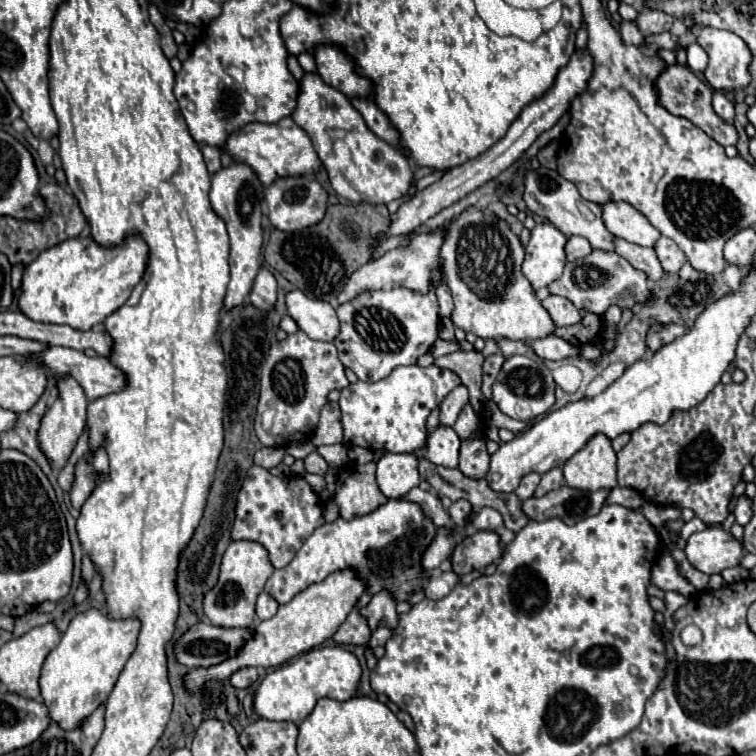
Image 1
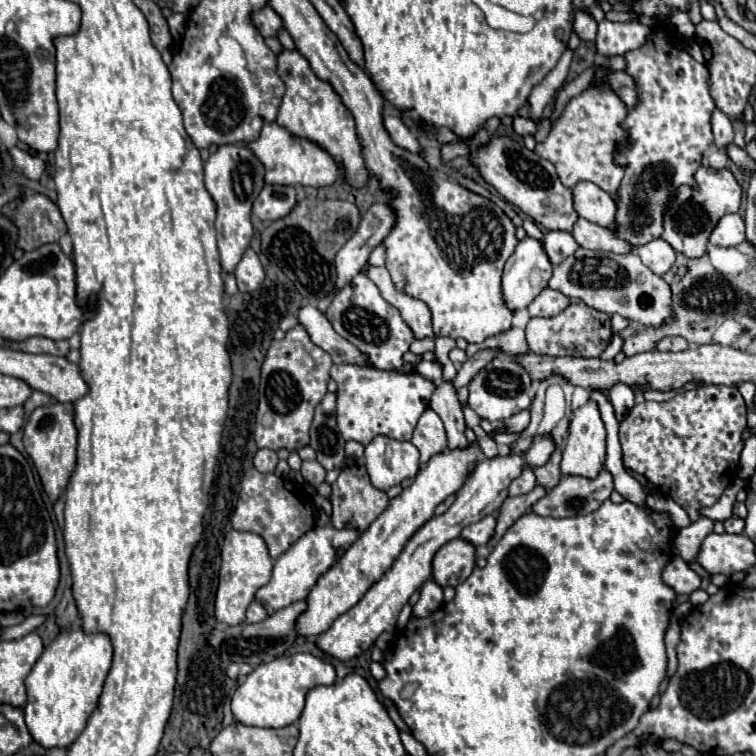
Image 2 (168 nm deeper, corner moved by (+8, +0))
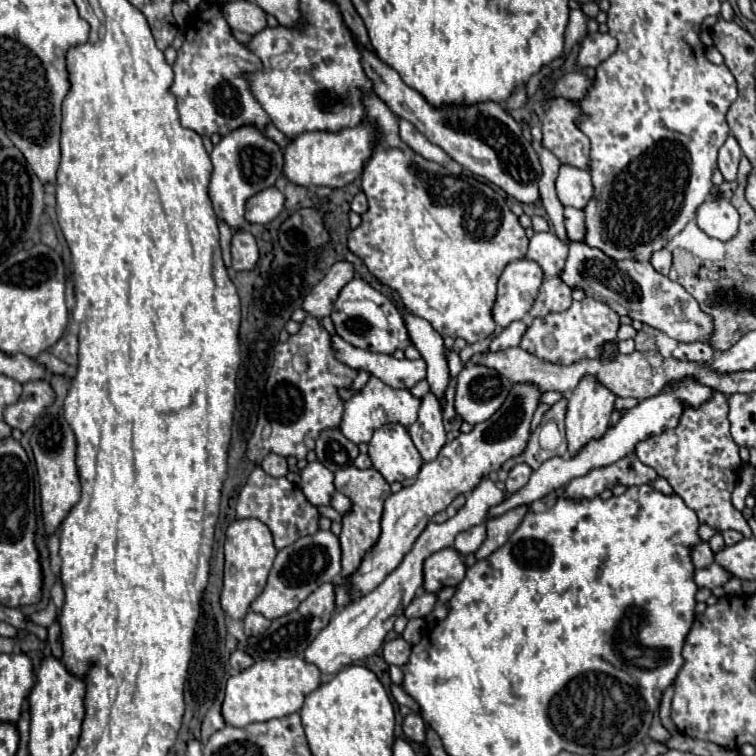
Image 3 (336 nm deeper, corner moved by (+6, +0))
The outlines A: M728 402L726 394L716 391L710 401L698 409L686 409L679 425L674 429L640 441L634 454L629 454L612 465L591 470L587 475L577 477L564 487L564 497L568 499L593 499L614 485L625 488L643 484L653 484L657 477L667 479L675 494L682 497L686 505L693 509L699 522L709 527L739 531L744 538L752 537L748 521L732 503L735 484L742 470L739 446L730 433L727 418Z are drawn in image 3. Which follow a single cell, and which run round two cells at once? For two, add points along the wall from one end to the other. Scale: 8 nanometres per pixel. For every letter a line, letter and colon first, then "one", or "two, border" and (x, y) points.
A: two, border (634, 454), (645, 464), (649, 465), (659, 476)

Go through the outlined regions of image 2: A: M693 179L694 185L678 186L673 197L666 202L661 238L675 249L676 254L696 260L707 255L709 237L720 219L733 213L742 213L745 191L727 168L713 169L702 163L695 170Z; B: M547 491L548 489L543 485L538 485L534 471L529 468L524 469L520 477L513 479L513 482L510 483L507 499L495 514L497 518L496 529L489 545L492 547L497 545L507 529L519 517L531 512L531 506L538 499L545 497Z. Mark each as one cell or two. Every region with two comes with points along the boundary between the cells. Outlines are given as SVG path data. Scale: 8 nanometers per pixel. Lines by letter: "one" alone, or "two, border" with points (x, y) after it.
A: one
B: two, border (537, 483), (526, 493), (508, 496)

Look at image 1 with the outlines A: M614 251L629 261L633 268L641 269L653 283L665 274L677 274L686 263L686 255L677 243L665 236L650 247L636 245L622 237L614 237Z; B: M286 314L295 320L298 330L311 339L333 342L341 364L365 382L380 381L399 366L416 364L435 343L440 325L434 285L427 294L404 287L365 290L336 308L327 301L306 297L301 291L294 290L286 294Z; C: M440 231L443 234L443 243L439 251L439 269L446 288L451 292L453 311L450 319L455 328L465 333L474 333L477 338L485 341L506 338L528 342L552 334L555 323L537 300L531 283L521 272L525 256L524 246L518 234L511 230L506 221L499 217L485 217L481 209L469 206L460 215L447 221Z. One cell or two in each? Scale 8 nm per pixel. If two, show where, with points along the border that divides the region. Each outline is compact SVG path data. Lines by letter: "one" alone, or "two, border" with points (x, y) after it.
A: two, border (651, 248), (654, 250), (660, 267), (665, 273)
B: two, border (336, 308), (339, 331), (331, 341)
C: one

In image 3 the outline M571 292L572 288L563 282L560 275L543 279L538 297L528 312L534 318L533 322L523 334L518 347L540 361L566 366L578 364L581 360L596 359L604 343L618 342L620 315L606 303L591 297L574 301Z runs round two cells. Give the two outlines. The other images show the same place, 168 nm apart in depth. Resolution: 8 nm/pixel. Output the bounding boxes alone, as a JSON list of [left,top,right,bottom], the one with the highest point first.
[[531,275,573,317],[518,296,620,366]]

